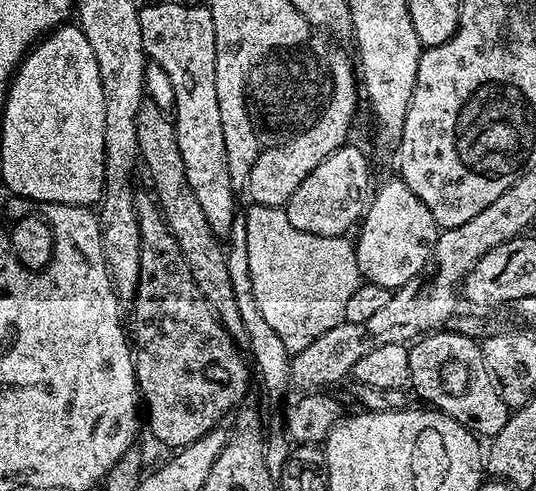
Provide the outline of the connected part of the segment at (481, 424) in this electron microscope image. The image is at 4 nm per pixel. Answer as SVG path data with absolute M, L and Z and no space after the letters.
M437 329L415 340L408 347L408 356L411 390L420 394L425 404L443 411L477 437L496 435L506 425L509 407L503 403L500 388L484 364L481 344L473 336Z

